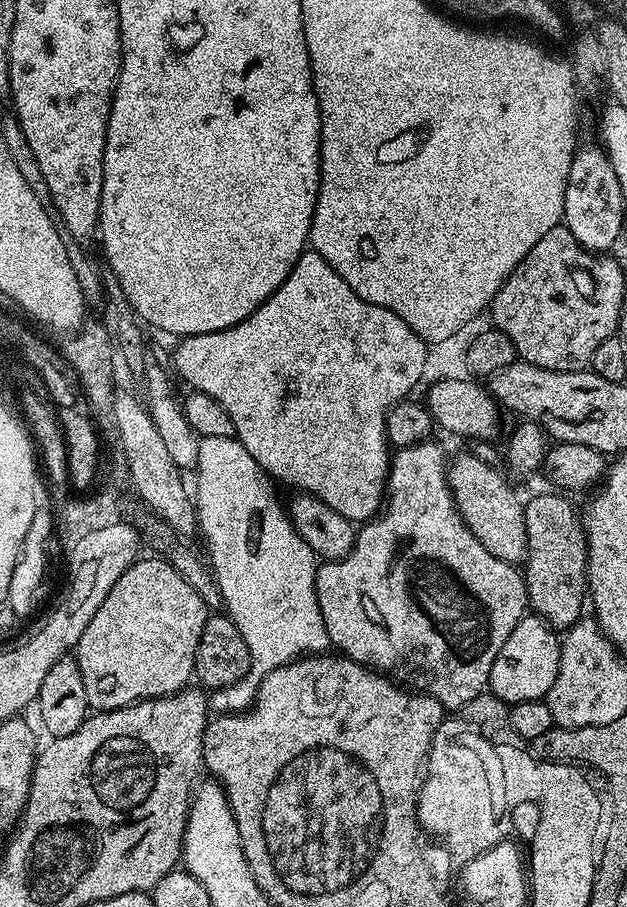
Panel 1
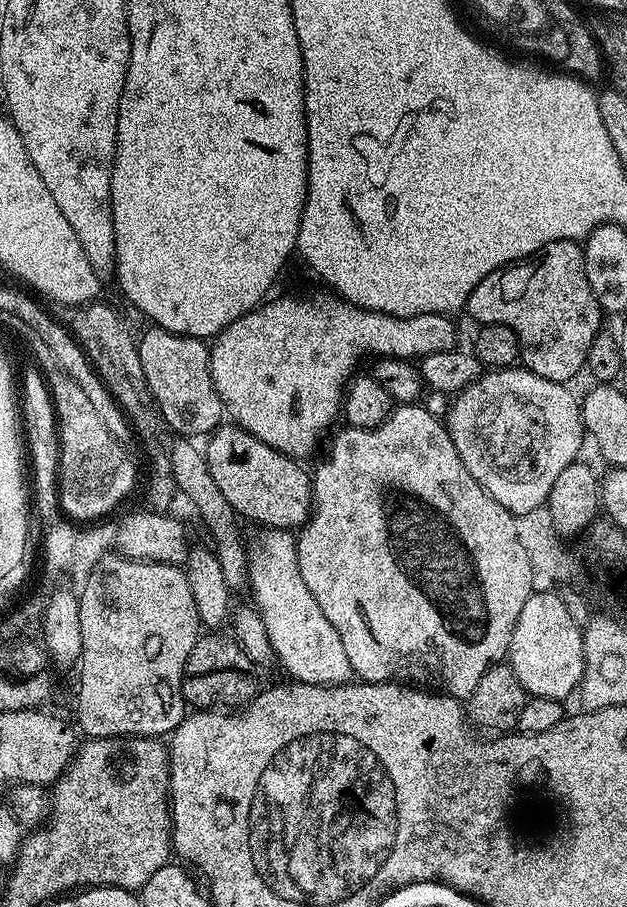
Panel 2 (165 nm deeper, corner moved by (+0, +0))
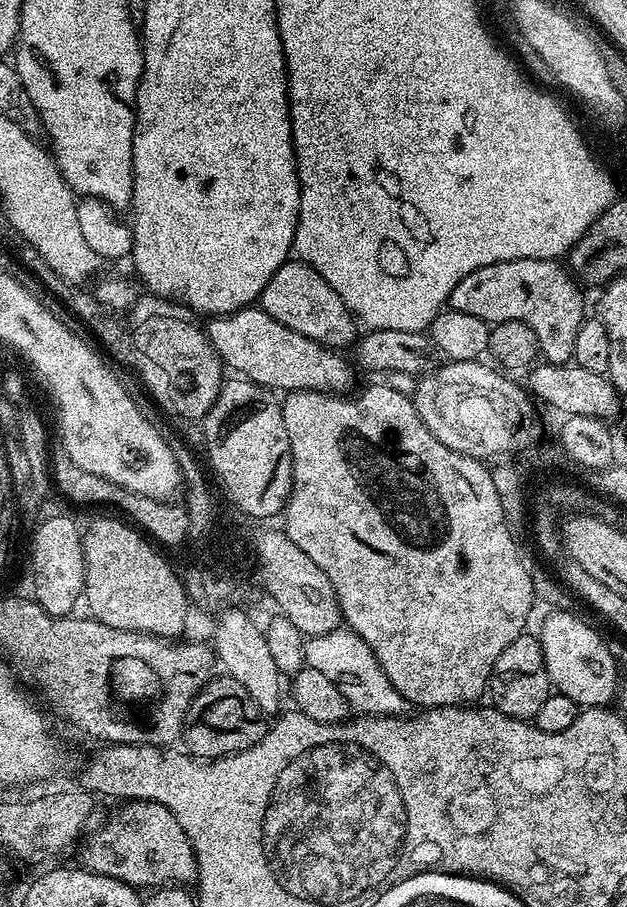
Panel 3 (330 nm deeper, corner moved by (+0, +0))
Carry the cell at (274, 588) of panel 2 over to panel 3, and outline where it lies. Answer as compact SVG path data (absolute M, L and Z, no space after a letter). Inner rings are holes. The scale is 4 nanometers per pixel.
M339 626L324 635L309 635L304 641L304 664L321 674L326 674L338 690L348 699L353 709L364 714L399 716L405 711L406 701L402 693L386 678L382 666L358 634Z

